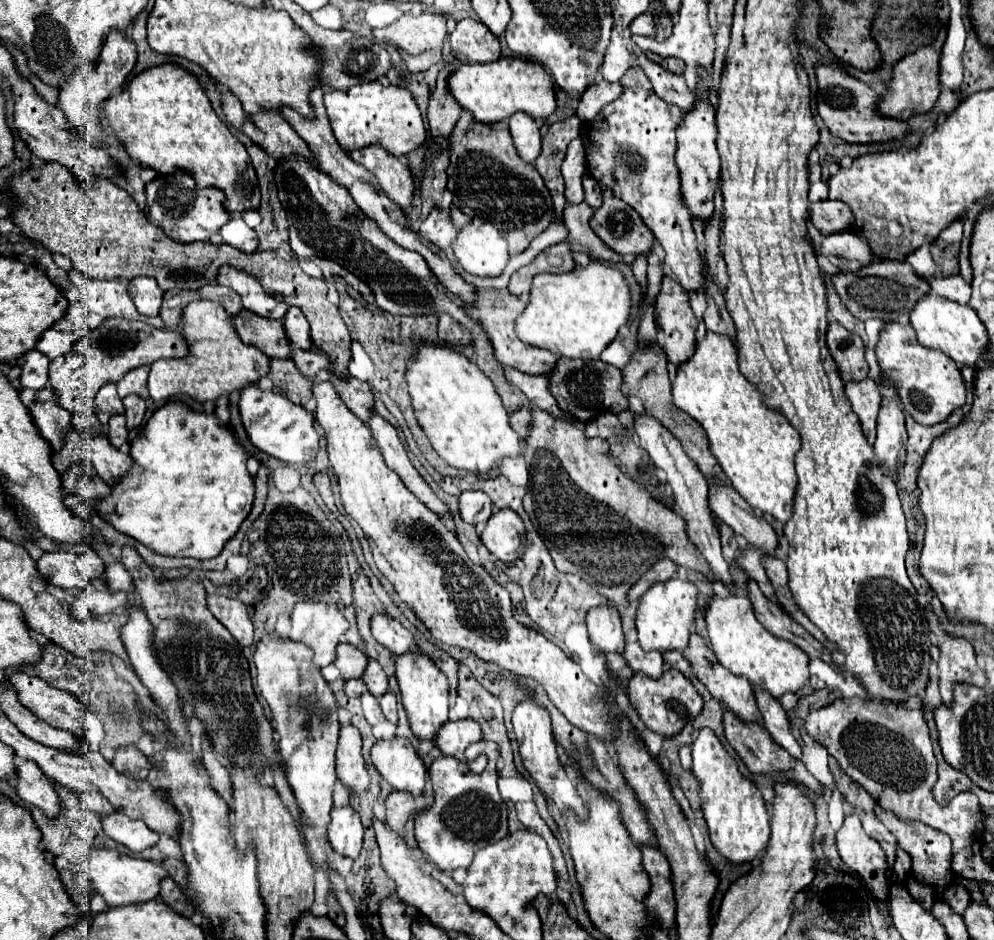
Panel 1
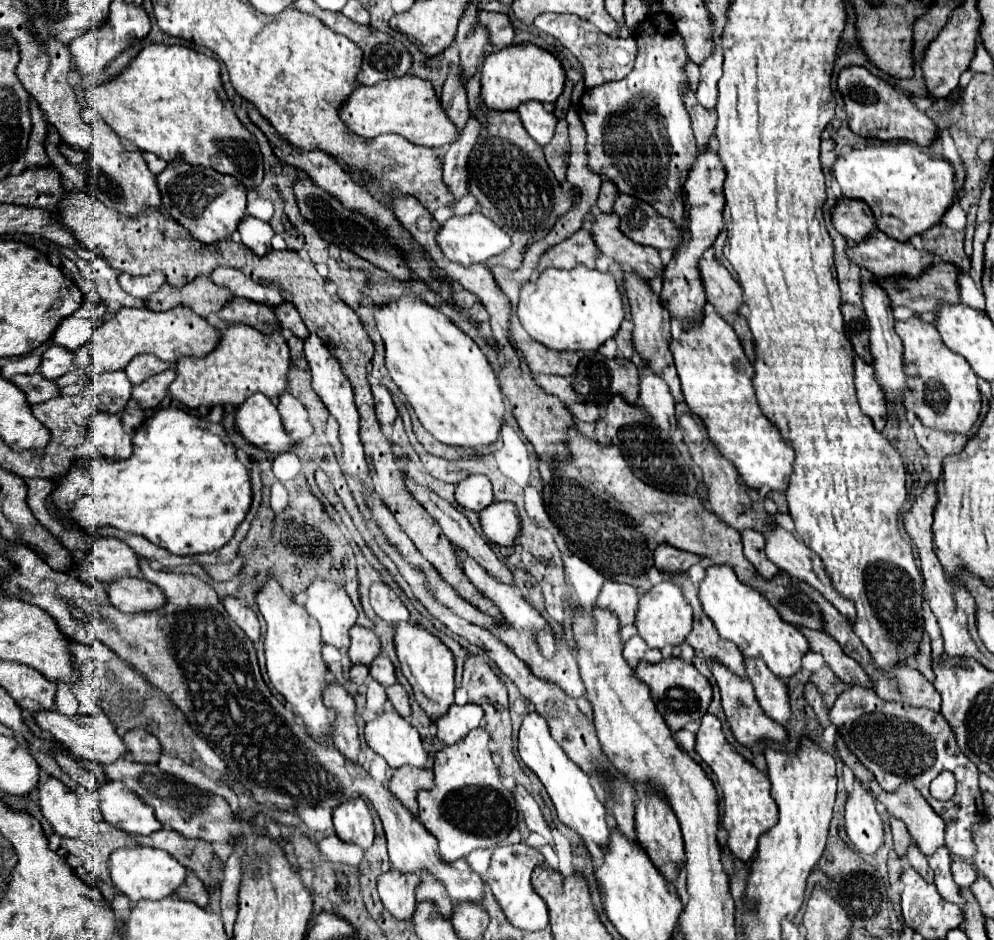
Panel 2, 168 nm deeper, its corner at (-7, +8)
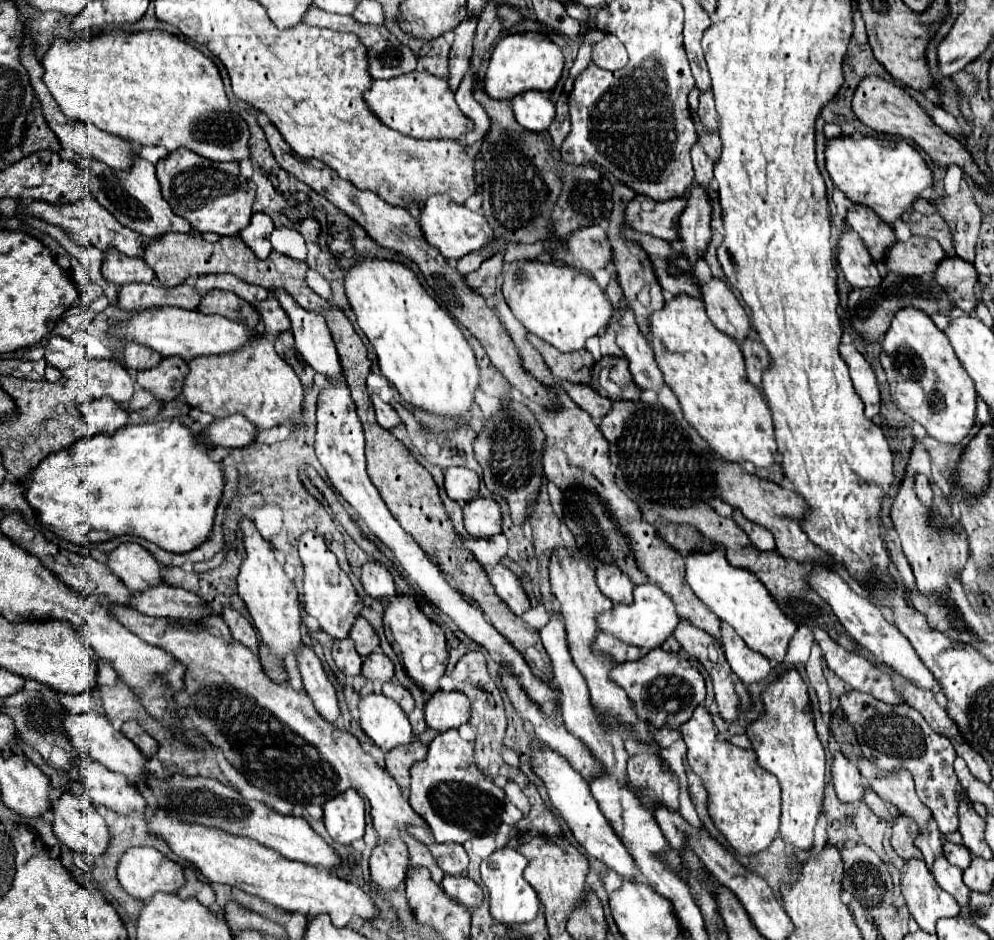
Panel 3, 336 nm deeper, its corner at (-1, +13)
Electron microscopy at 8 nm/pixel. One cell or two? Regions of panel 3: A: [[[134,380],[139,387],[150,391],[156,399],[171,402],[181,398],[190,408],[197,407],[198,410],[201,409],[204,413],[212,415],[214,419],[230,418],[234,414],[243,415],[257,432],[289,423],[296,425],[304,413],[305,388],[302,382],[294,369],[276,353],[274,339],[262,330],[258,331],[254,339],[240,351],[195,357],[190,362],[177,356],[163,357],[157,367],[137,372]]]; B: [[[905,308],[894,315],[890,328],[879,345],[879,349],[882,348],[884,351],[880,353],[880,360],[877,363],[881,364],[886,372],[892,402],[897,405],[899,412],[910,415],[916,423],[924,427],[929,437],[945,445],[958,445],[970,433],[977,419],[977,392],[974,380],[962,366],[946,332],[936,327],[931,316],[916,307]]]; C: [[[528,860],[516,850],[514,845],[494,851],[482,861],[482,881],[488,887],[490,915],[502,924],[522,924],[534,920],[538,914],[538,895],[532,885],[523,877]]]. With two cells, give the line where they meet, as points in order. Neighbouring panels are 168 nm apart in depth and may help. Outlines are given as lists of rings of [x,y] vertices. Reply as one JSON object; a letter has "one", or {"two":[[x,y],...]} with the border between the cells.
{"A":{"two":[[188,362],[188,371],[181,391],[182,398]]},"B":"one","C":"one"}

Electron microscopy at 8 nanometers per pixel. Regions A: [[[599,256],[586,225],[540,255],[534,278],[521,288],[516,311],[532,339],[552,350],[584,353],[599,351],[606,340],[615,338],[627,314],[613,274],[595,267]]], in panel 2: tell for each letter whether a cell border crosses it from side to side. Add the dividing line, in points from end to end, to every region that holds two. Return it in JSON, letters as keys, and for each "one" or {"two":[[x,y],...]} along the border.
{"A":{"two":[[594,267],[582,264],[570,268],[546,267],[534,276]]}}

